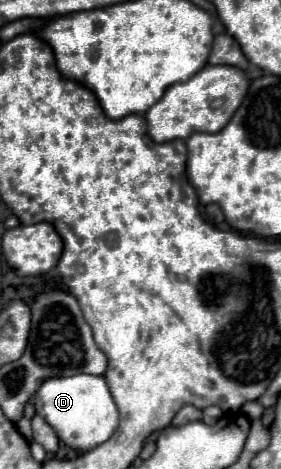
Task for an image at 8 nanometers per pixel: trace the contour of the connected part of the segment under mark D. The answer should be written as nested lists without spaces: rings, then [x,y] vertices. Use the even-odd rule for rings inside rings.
[[[76,374],[66,378],[48,378],[42,382],[34,396],[36,414],[40,414],[58,434],[58,438],[80,452],[92,450],[106,442],[118,426],[118,408],[112,400],[104,376]]]

